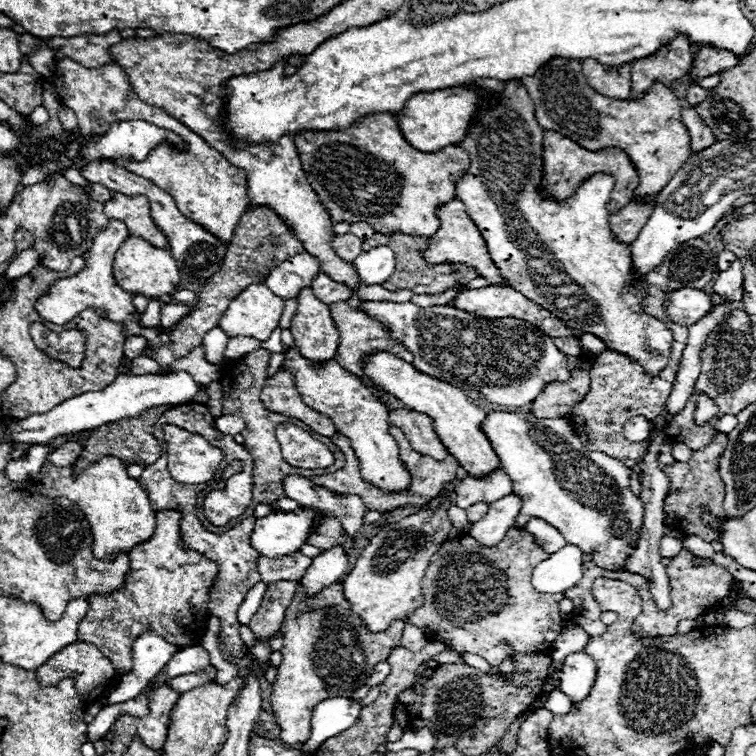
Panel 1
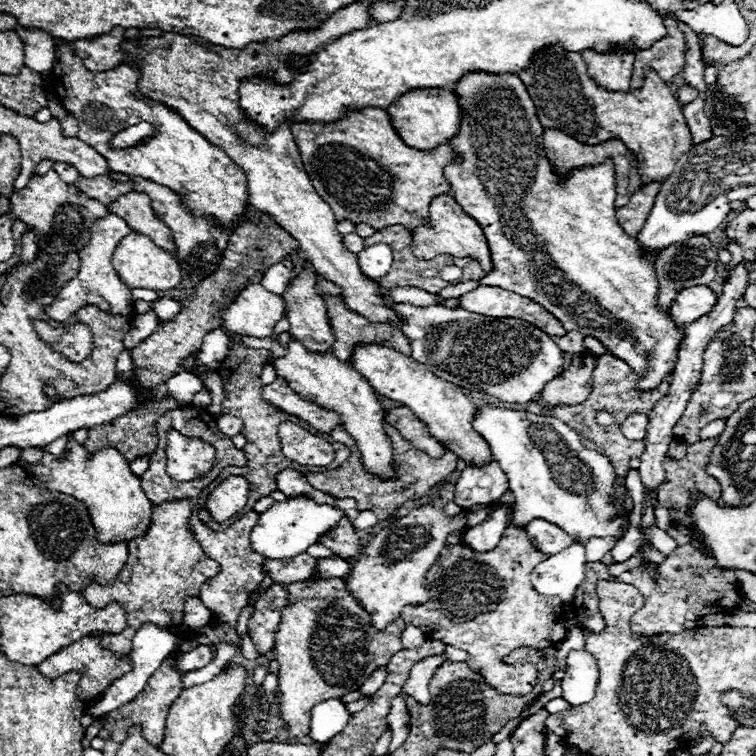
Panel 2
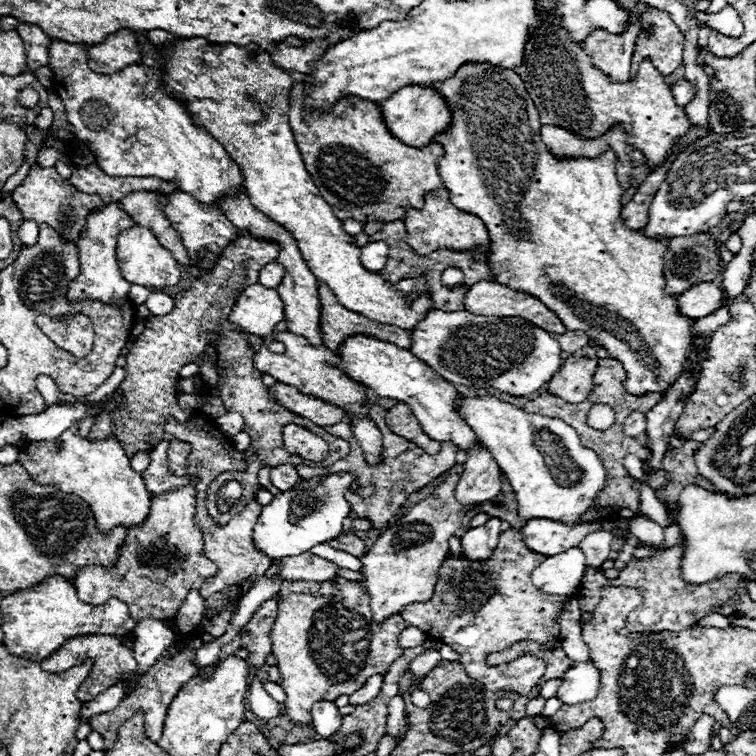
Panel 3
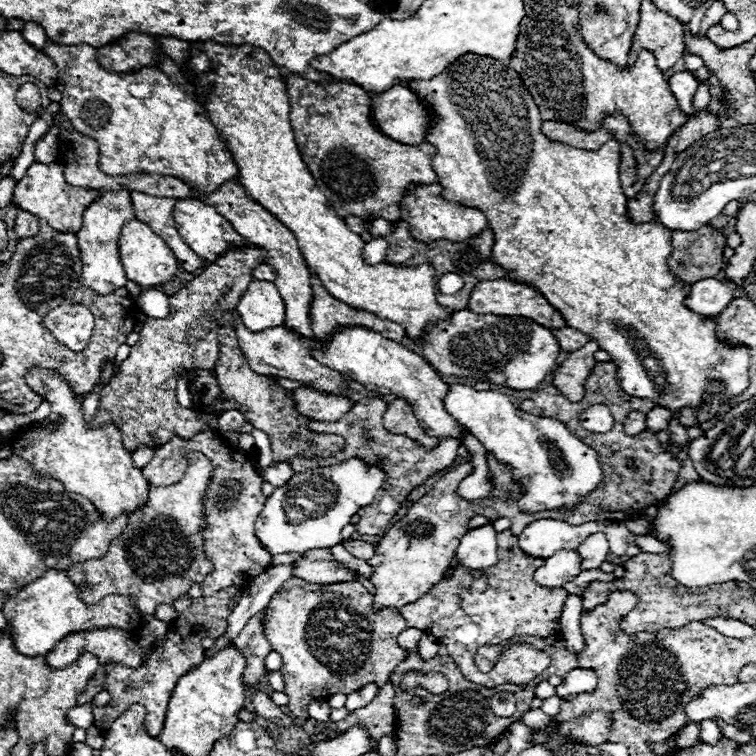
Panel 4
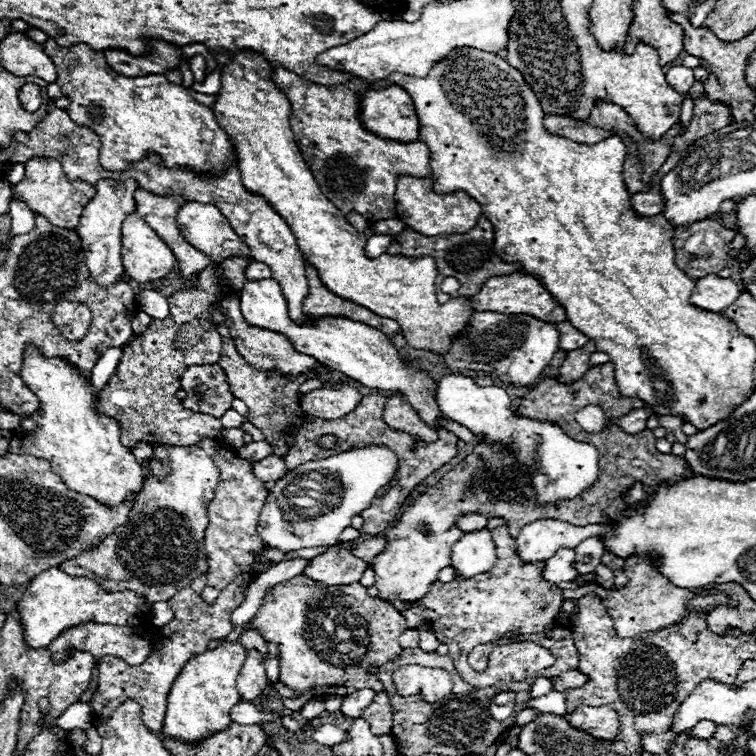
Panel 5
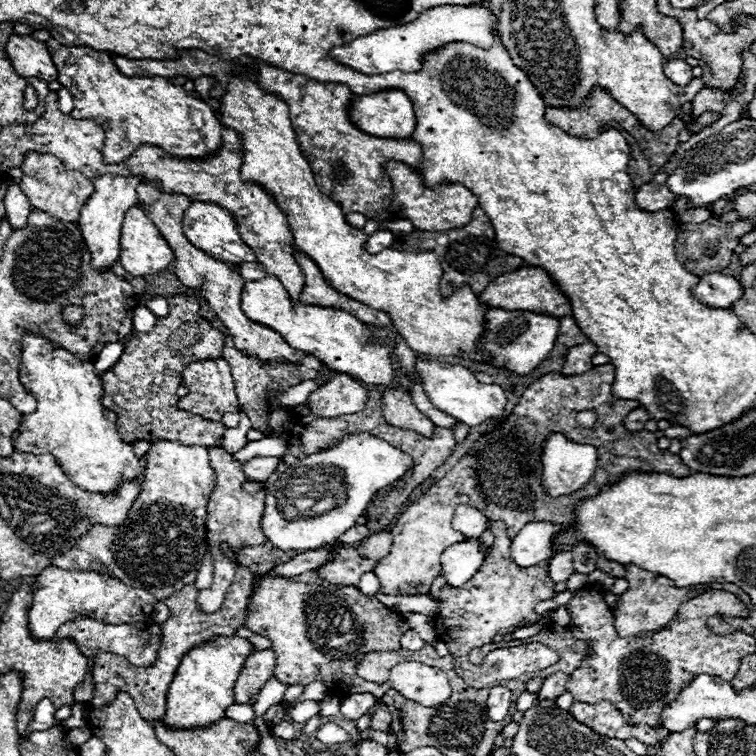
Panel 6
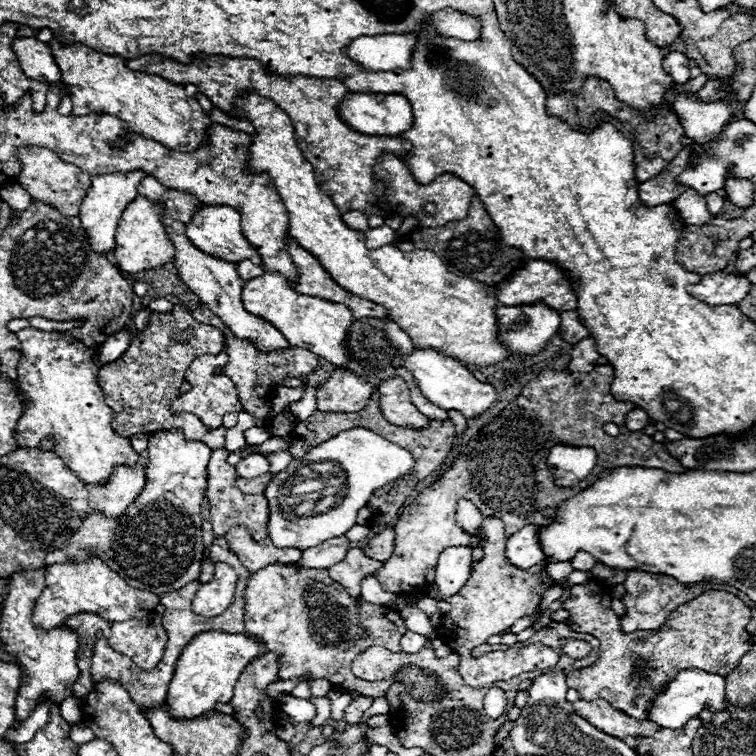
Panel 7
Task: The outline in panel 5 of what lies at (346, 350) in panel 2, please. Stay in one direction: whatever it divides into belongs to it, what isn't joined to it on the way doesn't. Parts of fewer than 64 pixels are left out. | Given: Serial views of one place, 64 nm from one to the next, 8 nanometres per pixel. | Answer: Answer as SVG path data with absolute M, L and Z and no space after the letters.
M308 264L306 266L306 276L308 276L308 296L304 300L304 314L310 320L318 320L324 316L330 318L348 318L356 322L364 322L366 326L382 330L386 336L400 334L400 326L390 320L390 318L380 318L378 314L370 312L364 306L358 306L354 302L348 302L344 298L338 298L332 294L320 280L318 272Z

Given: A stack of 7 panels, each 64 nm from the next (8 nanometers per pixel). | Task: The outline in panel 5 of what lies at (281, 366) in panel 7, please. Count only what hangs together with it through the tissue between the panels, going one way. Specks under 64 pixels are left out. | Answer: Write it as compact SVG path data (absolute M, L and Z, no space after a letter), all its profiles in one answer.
M220 326L220 334L222 334L222 356L218 360L218 364L224 368L224 374L226 374L226 382L230 386L230 392L232 396L236 396L238 400L242 400L246 406L248 406L248 420L260 428L266 436L266 440L272 444L274 448L274 456L280 456L284 458L292 444L294 444L294 432L296 428L300 428L300 402L298 402L298 386L308 380L308 376L298 376L298 378L288 378L288 376L282 376L278 372L260 372L260 370L254 370L236 350L236 344L234 340L230 338L230 332L228 328L222 332L222 328L226 326Z

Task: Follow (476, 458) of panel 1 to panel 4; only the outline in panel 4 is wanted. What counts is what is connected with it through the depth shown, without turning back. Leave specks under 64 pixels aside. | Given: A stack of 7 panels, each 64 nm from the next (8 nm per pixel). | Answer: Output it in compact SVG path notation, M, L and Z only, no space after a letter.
M344 328L328 344L324 344L324 352L316 352L314 356L320 364L344 372L348 378L356 380L372 392L378 392L382 396L392 394L406 400L416 412L418 422L430 436L436 436L438 440L442 440L444 436L452 436L458 440L462 438L462 432L466 428L456 422L444 408L448 384L442 382L442 378L428 366L426 360L422 360L402 344L366 328Z

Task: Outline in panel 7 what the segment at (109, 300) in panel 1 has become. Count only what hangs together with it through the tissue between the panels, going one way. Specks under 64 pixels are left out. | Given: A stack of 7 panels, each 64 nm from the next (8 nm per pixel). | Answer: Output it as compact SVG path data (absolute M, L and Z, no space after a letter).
M116 172L116 174L100 174L92 176L92 188L80 206L80 222L88 232L92 250L96 254L110 254L116 248L116 228L120 224L122 212L130 202L136 200L138 184L144 178L144 172Z

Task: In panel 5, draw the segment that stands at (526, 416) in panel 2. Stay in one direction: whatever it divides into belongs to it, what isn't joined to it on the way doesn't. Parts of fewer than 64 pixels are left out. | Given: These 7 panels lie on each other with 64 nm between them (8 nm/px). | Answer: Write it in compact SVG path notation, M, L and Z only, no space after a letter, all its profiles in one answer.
M458 372L442 376L436 382L438 382L436 402L446 418L466 426L486 444L500 442L518 460L520 466L536 468L538 474L534 474L532 478L532 488L536 490L538 504L572 500L598 480L600 476L598 450L592 444L572 440L556 424L518 416L510 406L510 396L502 388L498 386L482 388L472 378Z

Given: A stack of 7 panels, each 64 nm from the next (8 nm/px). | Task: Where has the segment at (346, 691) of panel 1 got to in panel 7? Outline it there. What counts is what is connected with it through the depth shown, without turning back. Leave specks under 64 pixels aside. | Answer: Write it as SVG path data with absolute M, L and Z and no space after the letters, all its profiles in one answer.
M270 564L262 568L260 572L250 576L248 588L246 588L246 614L244 614L244 626L246 632L264 638L266 650L274 652L278 656L278 678L280 680L294 680L302 674L310 674L316 678L326 678L332 684L342 684L344 690L358 692L364 696L384 696L386 690L392 686L390 680L382 682L366 682L362 678L356 678L352 674L352 662L358 654L368 650L370 646L382 646L390 652L400 652L400 638L406 632L404 620L400 614L388 606L370 604L366 600L352 600L348 592L344 592L344 586L328 578L326 570L310 570L304 568L302 572L292 564Z

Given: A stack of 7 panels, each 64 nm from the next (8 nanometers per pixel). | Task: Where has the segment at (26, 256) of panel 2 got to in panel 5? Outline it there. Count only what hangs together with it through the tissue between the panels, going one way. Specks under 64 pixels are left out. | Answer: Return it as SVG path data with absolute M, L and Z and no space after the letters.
M12 198L10 216L12 216L12 234L24 234L30 232L30 228L34 228L34 212L16 198Z

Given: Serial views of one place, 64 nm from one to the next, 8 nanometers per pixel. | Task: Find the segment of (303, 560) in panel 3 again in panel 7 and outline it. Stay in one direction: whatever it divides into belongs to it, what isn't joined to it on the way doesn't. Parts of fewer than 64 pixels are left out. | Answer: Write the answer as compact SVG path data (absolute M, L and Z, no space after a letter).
M350 548L340 564L330 568L330 578L340 582L352 596L360 596L360 582L364 576L374 574L382 564L378 560L368 558L360 548Z

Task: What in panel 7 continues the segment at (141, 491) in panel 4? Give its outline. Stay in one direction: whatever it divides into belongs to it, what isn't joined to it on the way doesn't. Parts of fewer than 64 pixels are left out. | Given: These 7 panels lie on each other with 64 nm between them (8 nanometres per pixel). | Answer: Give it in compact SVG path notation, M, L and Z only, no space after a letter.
M24 328L24 330L16 332L16 334L18 334L18 340L20 340L20 344L22 344L22 356L20 356L20 362L18 362L18 382L20 382L20 386L22 386L24 396L30 400L30 406L24 408L24 414L20 416L18 426L16 426L16 442L18 442L18 448L34 448L34 450L38 450L38 448L40 448L40 442L42 442L44 438L52 438L52 440L54 440L52 452L54 452L56 456L60 456L60 458L64 460L64 464L68 464L68 468L72 468L72 472L76 472L76 476L80 476L80 480L84 480L86 484L106 484L106 482L110 480L110 476L112 476L112 472L114 472L116 466L132 466L132 468L134 468L134 466L138 464L138 454L132 450L130 440L128 438L120 438L120 436L114 432L114 428L110 426L114 412L112 412L112 408L106 406L106 402L104 402L104 392L102 392L102 388L98 386L98 370L100 370L98 354L96 354L94 350L86 350L82 344L70 344L62 332L44 332L44 330L36 330L36 328Z

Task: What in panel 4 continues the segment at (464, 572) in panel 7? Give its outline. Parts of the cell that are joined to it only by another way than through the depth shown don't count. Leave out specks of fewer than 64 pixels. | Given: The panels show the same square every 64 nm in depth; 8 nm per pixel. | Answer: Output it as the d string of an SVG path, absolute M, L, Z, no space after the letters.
M484 524L476 530L468 530L456 548L458 564L466 568L486 568L498 562L496 556L496 530L492 524Z

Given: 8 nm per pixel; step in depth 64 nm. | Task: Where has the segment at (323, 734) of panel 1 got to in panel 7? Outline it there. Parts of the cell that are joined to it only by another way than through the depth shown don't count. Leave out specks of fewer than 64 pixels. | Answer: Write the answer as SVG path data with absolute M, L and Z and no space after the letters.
M284 696L280 700L280 708L288 714L290 720L294 722L310 722L316 716L316 708L310 700L300 700L300 698L292 698L292 696Z

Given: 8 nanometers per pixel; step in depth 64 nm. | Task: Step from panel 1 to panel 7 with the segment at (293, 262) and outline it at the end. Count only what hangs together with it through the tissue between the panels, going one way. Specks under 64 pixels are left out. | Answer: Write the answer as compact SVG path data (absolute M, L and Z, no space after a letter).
M242 260L242 262L238 264L238 276L240 276L242 280L252 280L252 278L262 276L262 274L264 274L264 268L252 264L250 260Z

